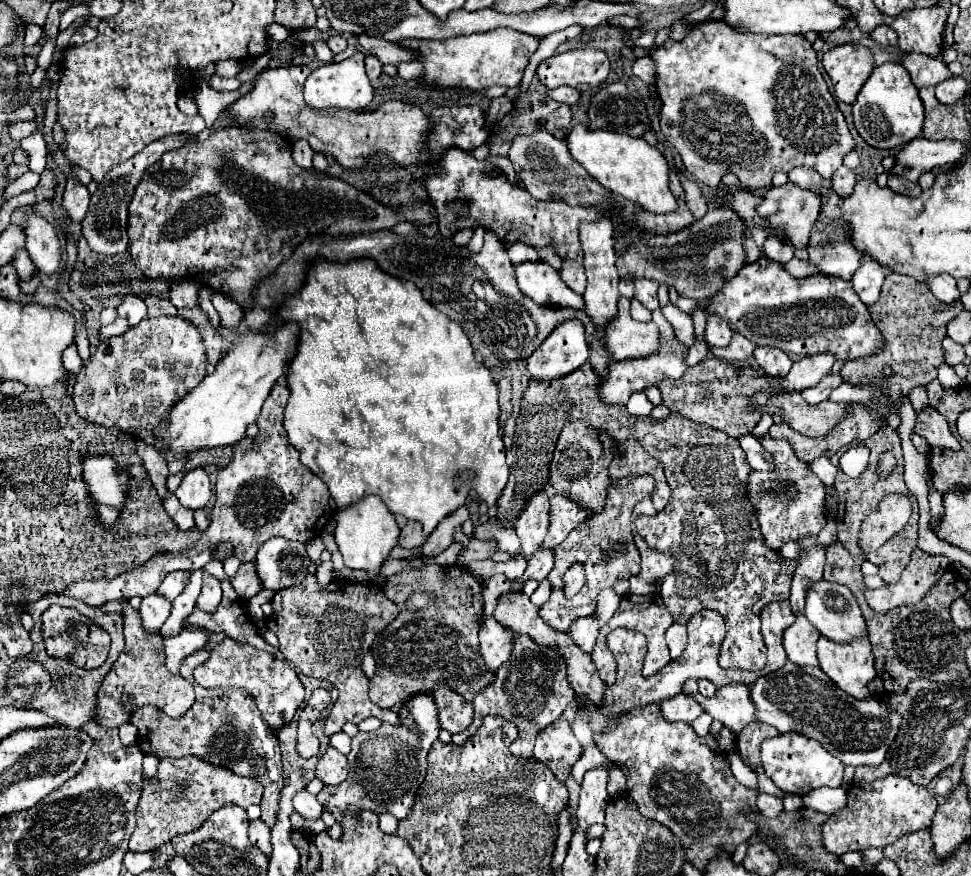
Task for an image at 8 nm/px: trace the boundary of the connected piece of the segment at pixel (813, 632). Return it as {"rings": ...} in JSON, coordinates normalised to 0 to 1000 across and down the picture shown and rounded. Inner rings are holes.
{"rings":[[[822,703],[820,710],[807,721],[807,740],[812,753],[824,760],[842,760],[840,751],[840,733],[844,721],[830,708],[830,703]]]}

